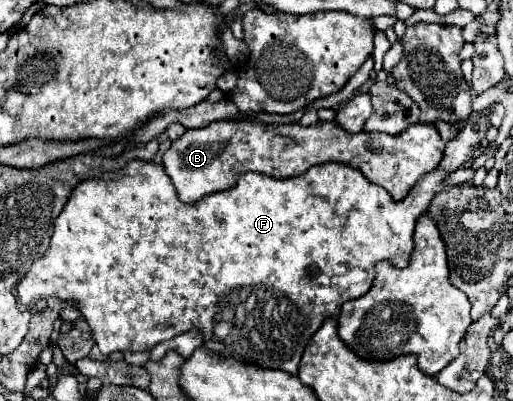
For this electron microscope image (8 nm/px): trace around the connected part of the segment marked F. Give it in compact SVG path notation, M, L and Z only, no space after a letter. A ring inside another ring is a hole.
M485 118L477 124L467 124L463 128L463 132L459 130L457 138L447 142L445 158L443 158L439 170L423 176L411 188L409 196L403 202L395 202L385 188L369 182L357 168L331 162L331 164L321 164L321 166L309 168L305 174L295 176L295 178L285 178L285 180L275 180L271 176L263 176L257 172L247 172L247 174L239 176L239 180L233 188L205 196L203 200L199 200L195 204L185 204L179 200L175 186L169 180L169 176L165 174L163 166L145 162L145 160L131 160L125 168L121 168L117 172L105 172L99 178L85 180L79 186L75 186L75 190L69 196L67 206L55 218L55 230L51 236L49 250L45 252L45 256L41 260L37 260L31 266L31 270L25 274L25 278L17 286L19 300L25 308L33 306L35 298L47 298L47 296L57 296L61 300L75 300L79 304L79 312L85 314L85 320L93 330L93 338L95 338L101 354L105 354L105 356L109 356L111 352L145 352L145 350L155 348L159 342L173 338L179 332L197 328L197 330L201 330L201 334L205 338L205 348L213 350L213 354L217 354L217 356L233 358L237 362L259 366L259 368L273 368L273 370L297 374L303 350L305 350L309 338L319 330L323 320L337 317L344 301L359 298L371 288L371 282L375 278L375 268L373 268L375 262L387 260L389 264L393 264L397 268L407 266L411 250L413 250L413 230L415 230L417 218L427 210L433 196L443 190L441 182L453 170L457 170L463 162L469 162L469 158L473 156L473 146L477 146L485 138L487 126L489 126L489 118Z

